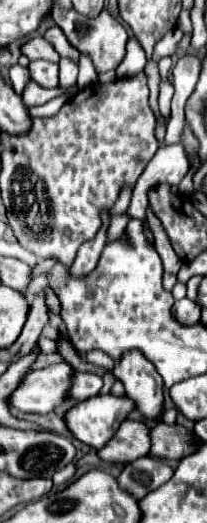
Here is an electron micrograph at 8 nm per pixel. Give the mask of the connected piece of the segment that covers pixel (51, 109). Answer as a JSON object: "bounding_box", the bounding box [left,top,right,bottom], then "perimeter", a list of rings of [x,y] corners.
{"bounding_box":[29,94,69,116],"perimeter":[[[67,94],[67,96],[57,96],[57,98],[49,100],[49,102],[43,104],[43,106],[29,108],[29,112],[31,112],[33,116],[41,116],[41,114],[45,114],[45,116],[53,116],[57,110],[61,110],[61,106],[63,106],[67,100],[69,100],[69,94]]]}

